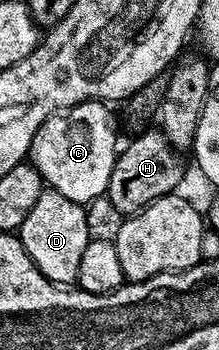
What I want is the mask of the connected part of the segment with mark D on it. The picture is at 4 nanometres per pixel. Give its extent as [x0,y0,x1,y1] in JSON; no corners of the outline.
[16,189,92,285]

